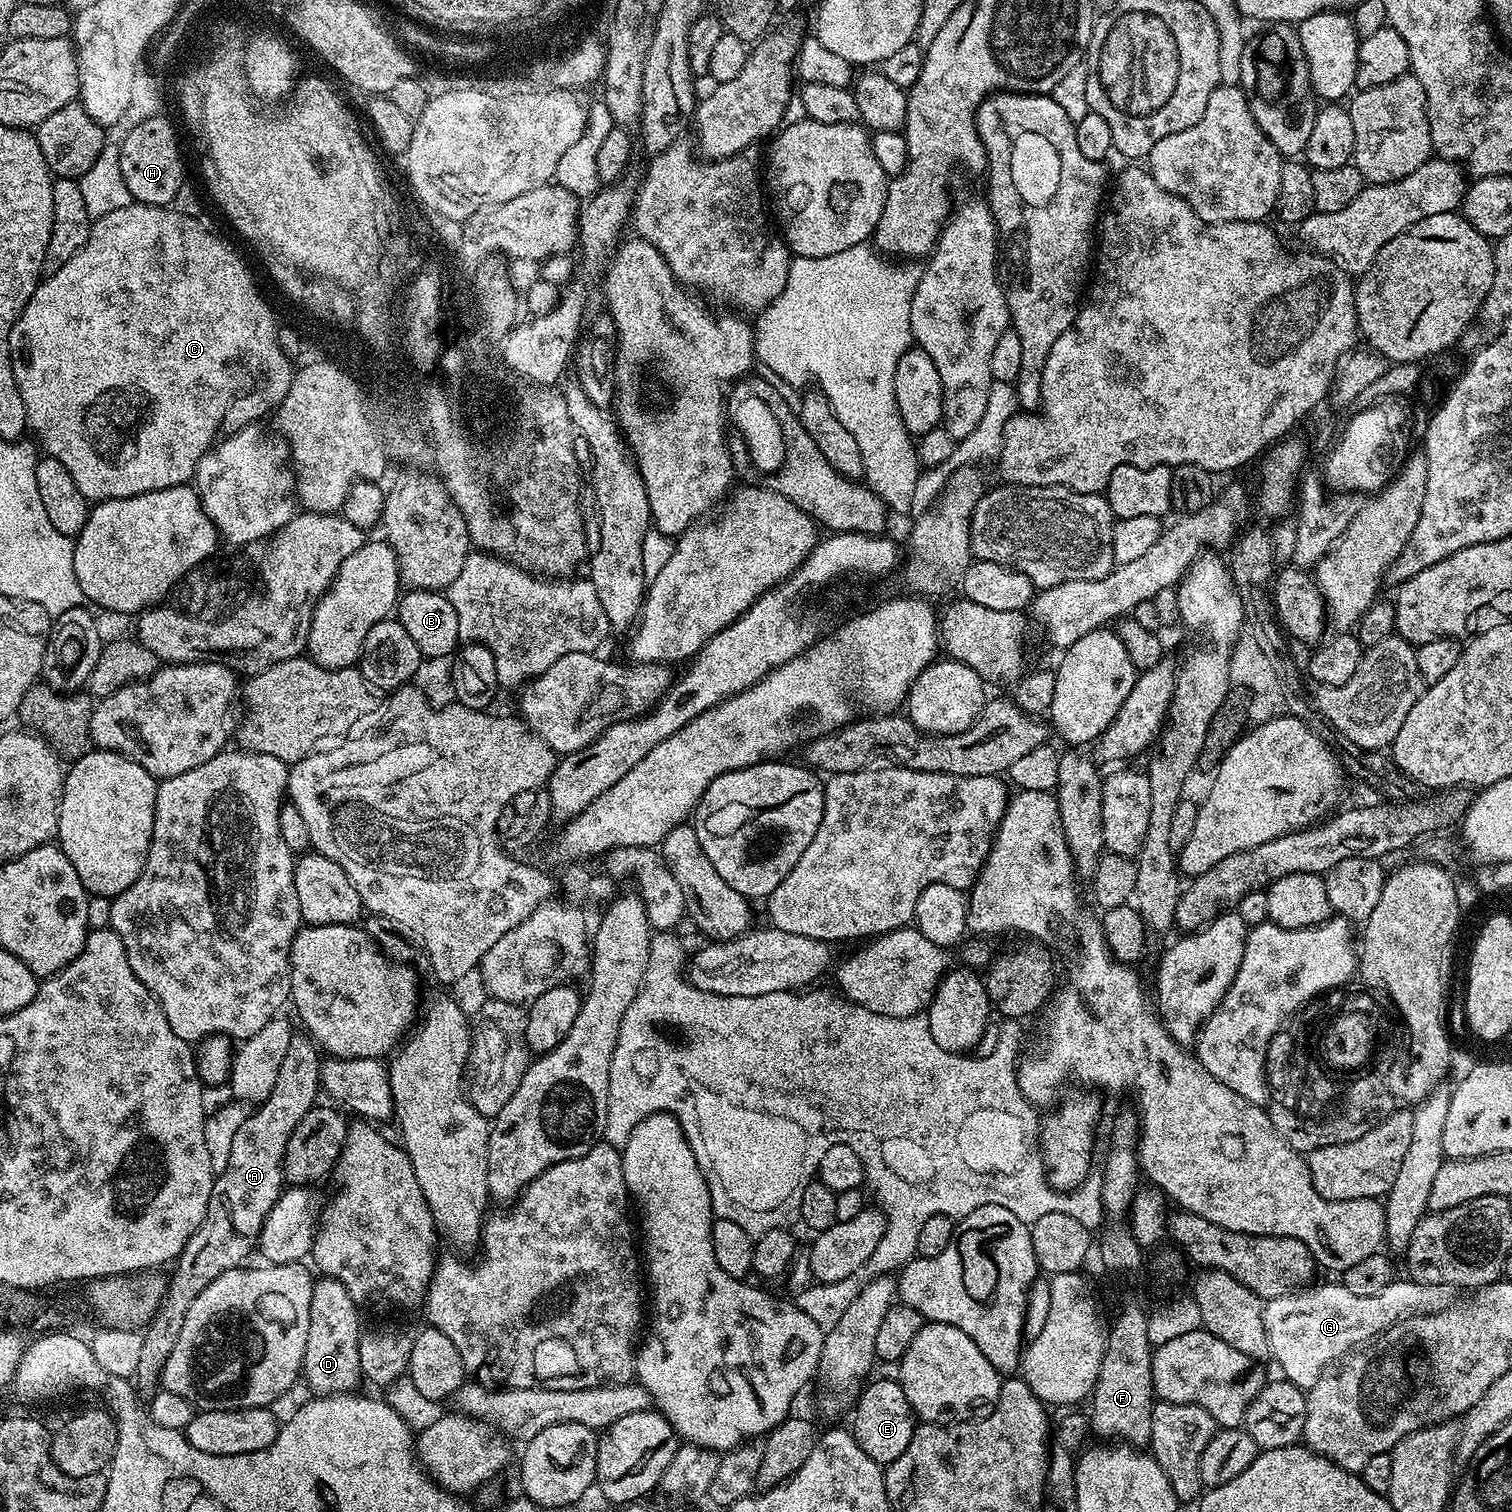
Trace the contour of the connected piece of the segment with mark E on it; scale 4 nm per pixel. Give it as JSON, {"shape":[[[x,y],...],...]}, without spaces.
{"shape":[[[899,1379],[876,1380],[868,1389],[866,1388],[855,1397],[856,1413],[852,1416],[850,1431],[858,1446],[866,1450],[866,1454],[874,1458],[876,1464],[887,1466],[902,1458],[902,1454],[906,1454],[906,1446],[910,1446],[910,1438],[914,1434],[918,1420],[910,1402],[906,1402],[906,1394]]]}

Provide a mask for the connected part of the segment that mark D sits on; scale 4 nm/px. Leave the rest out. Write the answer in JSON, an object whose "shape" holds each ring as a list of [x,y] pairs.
{"shape":[[[332,1276],[317,1279],[312,1286],[312,1305],[310,1306],[310,1334],[306,1334],[306,1350],[302,1369],[303,1383],[308,1383],[316,1394],[348,1394],[356,1383],[362,1380],[359,1366],[359,1340],[362,1333],[358,1306],[350,1298],[346,1286]]]}

